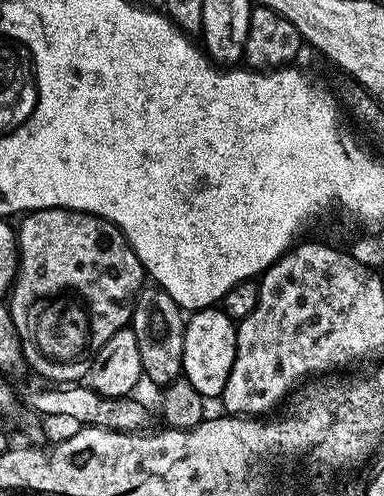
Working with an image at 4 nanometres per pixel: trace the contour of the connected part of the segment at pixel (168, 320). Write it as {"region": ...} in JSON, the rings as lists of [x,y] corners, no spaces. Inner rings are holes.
{"region":[[[145,286],[136,296],[129,325],[137,337],[144,377],[157,388],[180,379],[184,360],[184,330],[186,317],[179,304],[170,298],[167,291],[158,286]]]}

